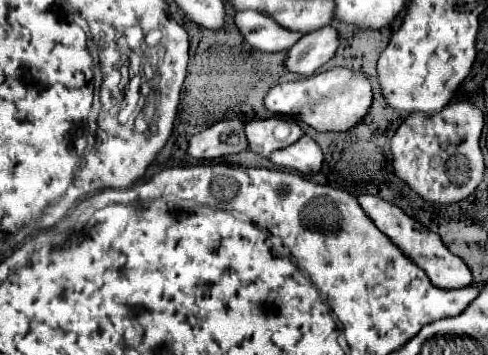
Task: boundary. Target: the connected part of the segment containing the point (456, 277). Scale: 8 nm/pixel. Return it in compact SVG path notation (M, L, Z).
M363 194L363 196L357 196L357 202L359 206L365 210L365 214L375 222L375 226L411 260L415 262L431 280L433 286L437 288L463 288L463 286L469 286L471 284L471 270L467 268L467 264L457 258L455 254L451 254L447 250L447 246L441 242L439 234L431 232L427 226L419 224L417 220L413 220L411 216L407 216L399 206L391 204L391 202L385 202L381 200L379 196L369 196L369 194Z

